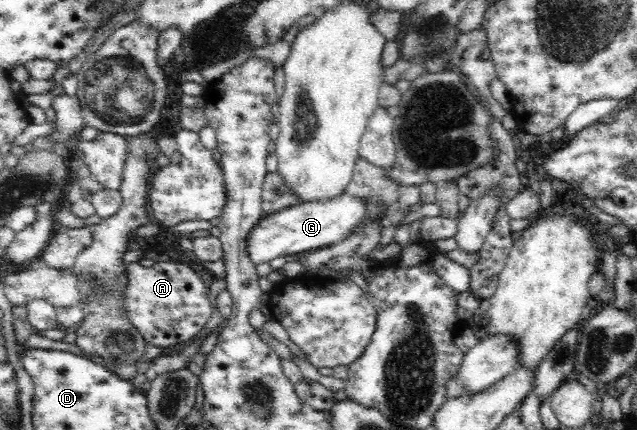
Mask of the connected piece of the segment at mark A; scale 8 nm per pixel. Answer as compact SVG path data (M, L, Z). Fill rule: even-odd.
M163 261L145 267L136 262L126 266L126 285L122 290L124 315L141 333L146 343L161 348L173 347L199 334L211 316L208 284L189 264Z

